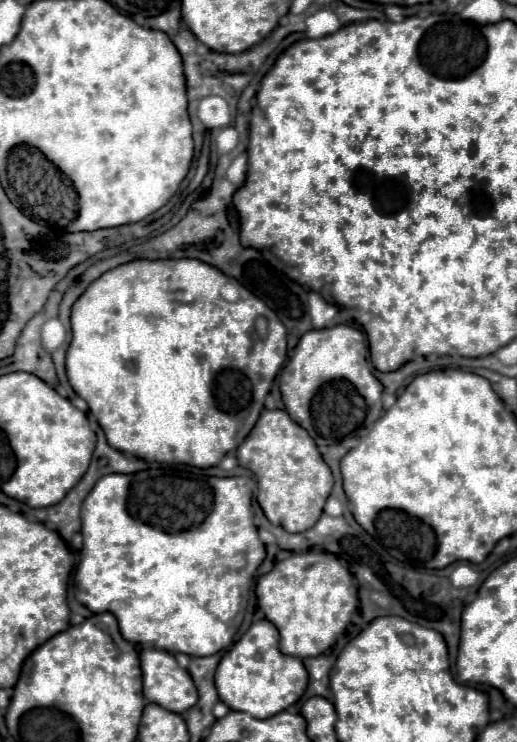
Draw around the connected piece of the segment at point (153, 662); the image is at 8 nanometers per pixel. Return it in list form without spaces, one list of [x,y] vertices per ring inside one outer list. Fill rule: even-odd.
[[[145,648],[141,652],[141,671],[142,671],[142,692],[148,703],[159,704],[161,708],[167,708],[169,712],[181,714],[189,710],[197,702],[197,688],[187,670],[183,670],[173,654],[157,648]]]

